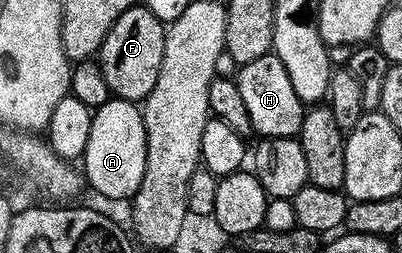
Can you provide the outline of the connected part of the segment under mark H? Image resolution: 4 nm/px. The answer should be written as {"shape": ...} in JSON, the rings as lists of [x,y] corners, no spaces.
{"shape":[[[268,54],[247,62],[236,69],[235,79],[239,86],[239,94],[243,94],[243,102],[247,106],[247,114],[251,117],[251,126],[258,137],[284,136],[296,137],[301,131],[301,123],[307,108],[302,104],[299,94],[291,86],[291,77],[283,62],[275,55]]]}

